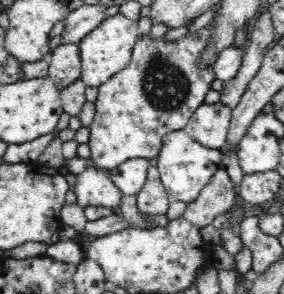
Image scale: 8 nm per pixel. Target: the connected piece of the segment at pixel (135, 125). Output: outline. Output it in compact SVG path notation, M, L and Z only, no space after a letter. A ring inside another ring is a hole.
M209 23L206 27L198 30L196 34L188 34L184 38L180 40L166 40L162 39L152 39L150 35L140 36L137 40L137 43L134 45L130 64L123 70L118 71L118 74L115 74L109 81L102 83L99 86L98 95L95 105L95 116L93 122L89 125L89 141L88 146L90 147L91 157L90 162L96 168L104 169L108 171L110 169L114 169L114 167L118 167L124 161L128 161L128 159L134 158L144 158L144 159L152 159L152 157L156 157L162 148L162 139L170 134L172 131L183 130L183 127L186 127L190 117L192 114L200 107L205 101L206 93L210 91L212 83L216 79L216 73L214 72L213 66L204 66L202 64L203 51L208 49L210 45L212 45L212 35L214 35L214 26Z

